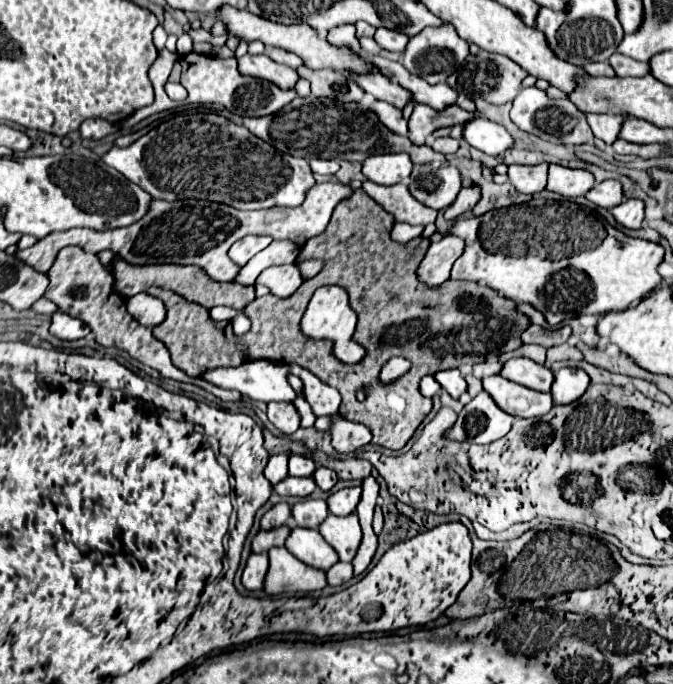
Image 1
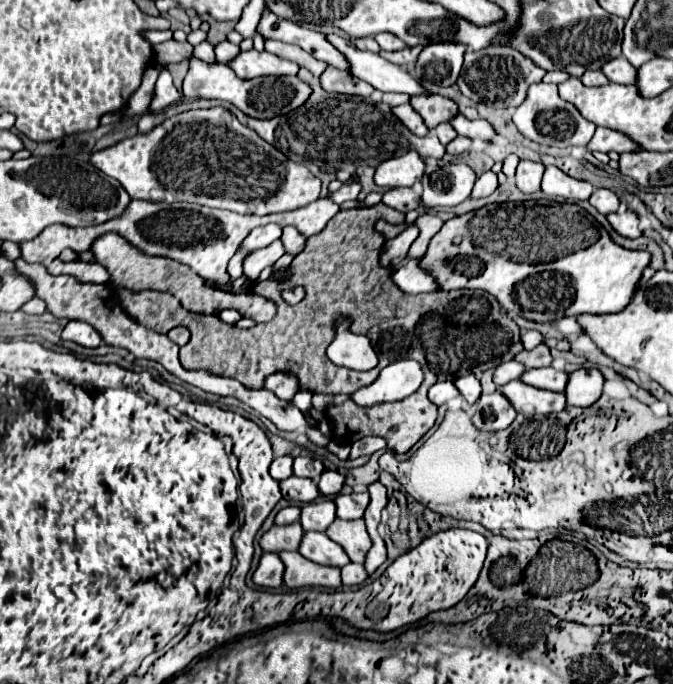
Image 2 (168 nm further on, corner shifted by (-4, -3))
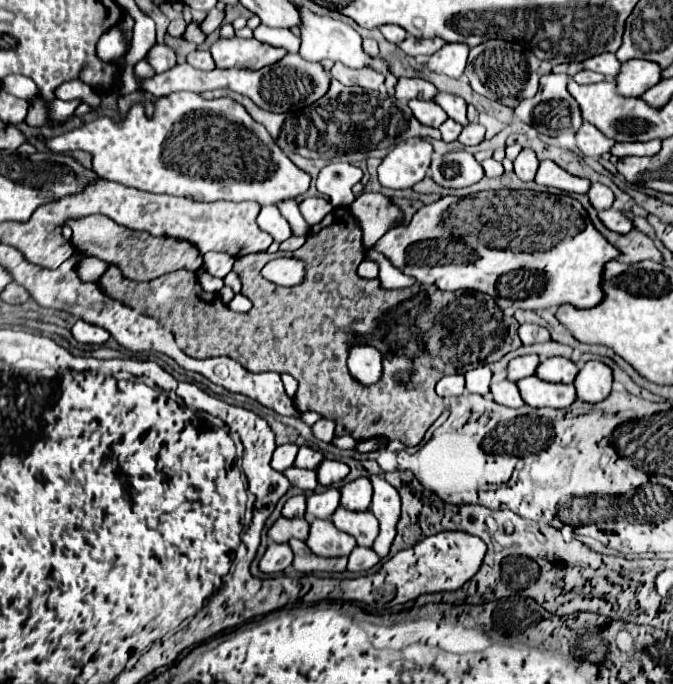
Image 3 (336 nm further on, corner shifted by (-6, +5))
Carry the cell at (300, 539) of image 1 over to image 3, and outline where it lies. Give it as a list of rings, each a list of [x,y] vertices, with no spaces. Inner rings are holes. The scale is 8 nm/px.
[[[314,519],[306,545],[322,557],[348,557],[356,547],[356,541],[352,535],[338,531],[332,521]]]

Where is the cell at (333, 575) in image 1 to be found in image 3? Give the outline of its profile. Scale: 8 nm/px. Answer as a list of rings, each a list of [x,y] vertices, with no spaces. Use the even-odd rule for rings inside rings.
[[[356,547],[356,549],[350,553],[350,557],[348,557],[348,571],[352,571],[352,573],[362,573],[362,571],[372,569],[378,561],[380,561],[380,557],[378,557],[372,549]]]

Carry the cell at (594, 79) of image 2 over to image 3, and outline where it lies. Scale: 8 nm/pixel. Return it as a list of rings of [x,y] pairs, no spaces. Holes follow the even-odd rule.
[[[582,69],[582,71],[576,73],[572,79],[578,81],[578,83],[598,83],[598,81],[604,81],[604,75],[594,73],[594,71],[590,71],[590,69]]]

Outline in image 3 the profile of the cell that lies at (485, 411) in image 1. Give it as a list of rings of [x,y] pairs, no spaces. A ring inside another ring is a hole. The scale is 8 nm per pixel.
[[[512,381],[492,383],[490,391],[492,391],[492,397],[494,397],[494,401],[498,405],[506,405],[506,407],[522,407],[524,405],[524,401],[522,401],[522,397],[518,393],[518,387]]]

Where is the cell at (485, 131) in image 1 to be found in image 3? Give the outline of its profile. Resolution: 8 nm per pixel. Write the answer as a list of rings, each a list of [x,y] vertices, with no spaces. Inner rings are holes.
[[[438,93],[434,101],[448,113],[450,119],[458,121],[460,125],[466,125],[466,123],[468,123],[468,117],[466,117],[466,103],[464,103],[462,97],[450,95],[450,93]]]

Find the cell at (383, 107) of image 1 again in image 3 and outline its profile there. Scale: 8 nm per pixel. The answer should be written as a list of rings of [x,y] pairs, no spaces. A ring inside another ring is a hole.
[[[412,99],[412,101],[408,101],[408,107],[412,109],[412,115],[422,125],[440,127],[448,119],[448,115],[438,105],[434,105],[434,101],[418,101],[418,99]]]

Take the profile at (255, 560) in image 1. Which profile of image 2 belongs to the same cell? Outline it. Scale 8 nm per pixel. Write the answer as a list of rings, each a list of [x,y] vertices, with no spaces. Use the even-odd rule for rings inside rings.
[[[264,553],[260,559],[260,565],[254,573],[254,583],[260,587],[280,587],[284,575],[284,563],[276,553]]]

